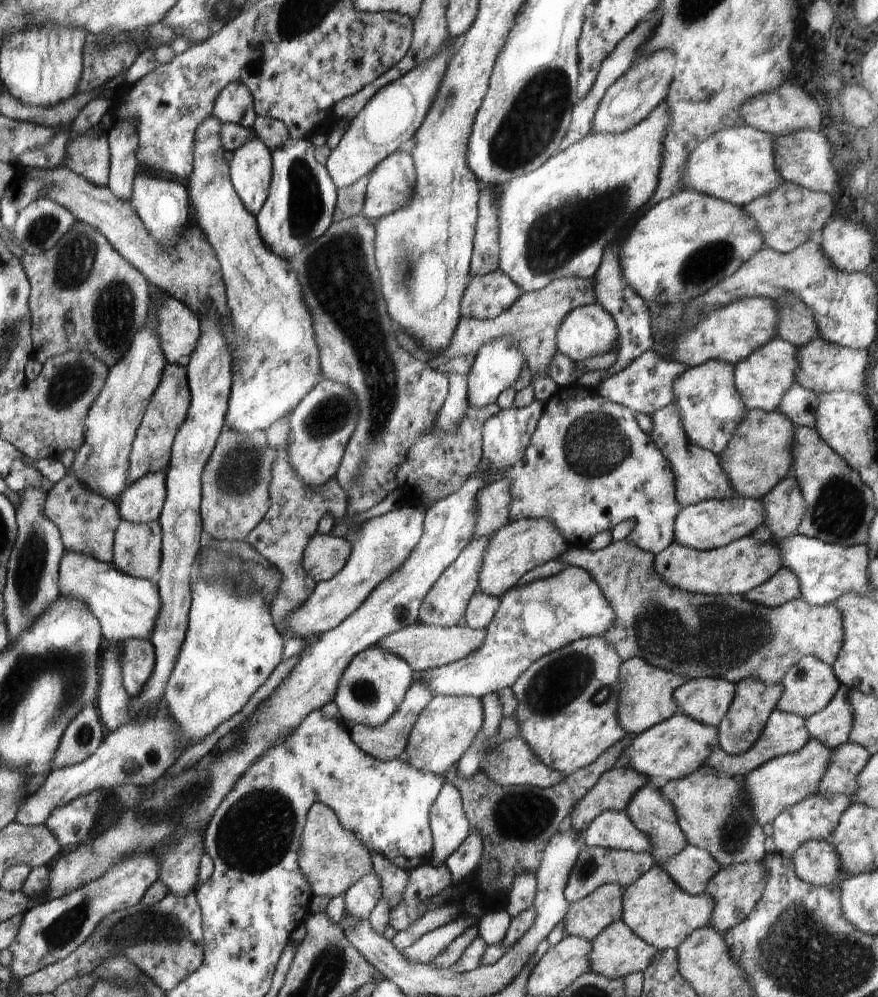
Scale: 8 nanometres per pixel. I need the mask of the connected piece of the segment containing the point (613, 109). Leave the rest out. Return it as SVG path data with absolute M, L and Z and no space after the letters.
M658 50L656 53L644 56L630 67L612 86L608 87L594 115L592 131L596 134L628 132L642 122L668 96L676 61L674 50Z

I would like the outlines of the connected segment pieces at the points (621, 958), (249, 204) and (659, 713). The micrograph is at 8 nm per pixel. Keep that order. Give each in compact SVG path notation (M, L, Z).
M619 919L606 926L592 941L591 970L610 979L625 978L632 973L643 973L658 954L654 946L641 939L623 919Z
M258 138L244 142L231 162L232 178L244 206L257 215L267 202L274 174L274 159L266 143Z
M634 657L623 661L622 668L619 669L619 682L623 684L620 690L619 722L627 735L644 733L662 721L674 717L680 709L675 693L680 685L689 680L688 676L662 670L642 658Z

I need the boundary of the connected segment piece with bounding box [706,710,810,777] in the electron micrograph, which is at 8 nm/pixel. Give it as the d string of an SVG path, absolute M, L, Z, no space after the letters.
M773 710L768 717L768 722L760 734L760 738L756 741L755 746L747 750L744 754L731 755L727 751L719 747L711 754L711 758L707 761L707 766L712 770L724 774L724 776L740 776L745 777L752 774L760 766L766 765L767 762L774 758L783 757L785 754L798 753L800 749L810 740L810 734L807 730L806 720L800 715L788 713L783 710Z

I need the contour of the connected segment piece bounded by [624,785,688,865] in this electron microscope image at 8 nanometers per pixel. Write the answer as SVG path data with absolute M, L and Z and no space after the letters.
M649 785L640 788L634 794L634 798L630 800L630 804L626 806L624 811L631 817L631 821L644 834L648 834L648 838L651 838L652 849L650 850L650 854L656 865L662 864L664 860L680 854L682 850L687 848L687 836L679 825L675 806L672 806L672 802L668 802L667 798L664 798L659 788L650 788Z

